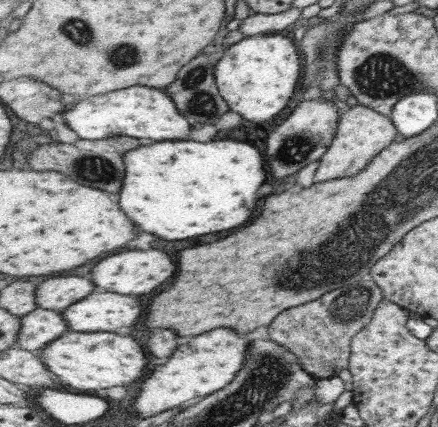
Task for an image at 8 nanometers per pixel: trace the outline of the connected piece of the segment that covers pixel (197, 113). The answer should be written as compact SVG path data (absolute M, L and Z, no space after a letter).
M203 54L203 57L193 59L181 71L181 77L167 89L169 95L173 97L173 101L177 101L177 107L181 109L181 113L185 113L185 117L189 117L189 121L193 121L193 125L197 125L197 123L201 123L201 125L217 125L217 117L229 113L229 105L221 95L215 73L213 73L218 61L219 55Z

